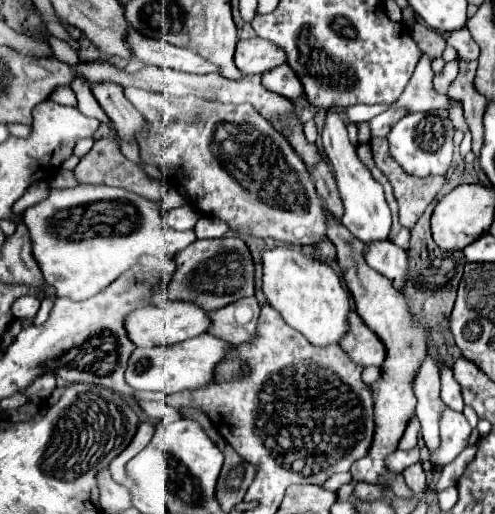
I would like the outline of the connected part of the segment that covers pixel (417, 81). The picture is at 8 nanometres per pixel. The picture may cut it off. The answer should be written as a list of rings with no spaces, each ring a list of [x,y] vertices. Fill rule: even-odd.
[[[422,54],[422,58],[416,64],[414,76],[410,78],[402,98],[396,102],[396,106],[404,104],[410,106],[410,112],[422,112],[422,110],[436,110],[436,106],[440,108],[450,108],[450,104],[454,102],[454,98],[450,98],[448,94],[440,94],[434,90],[432,86],[432,78],[434,72],[430,68],[430,58],[428,54]],[[440,100],[440,104],[436,102]]]

